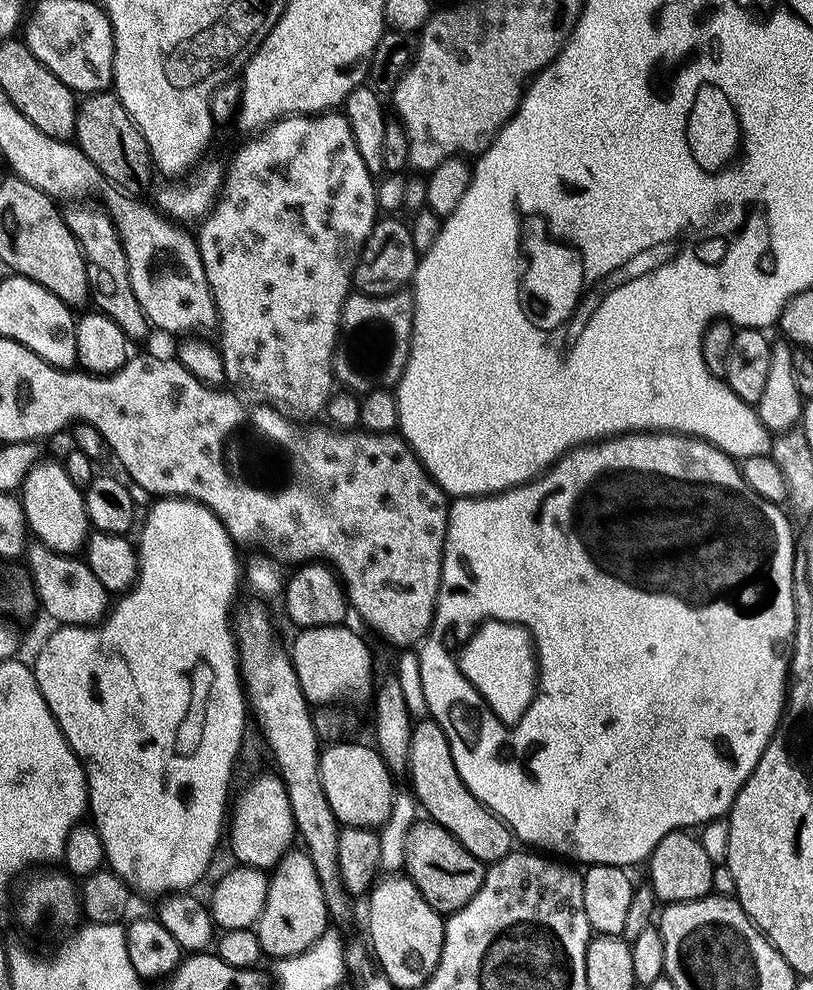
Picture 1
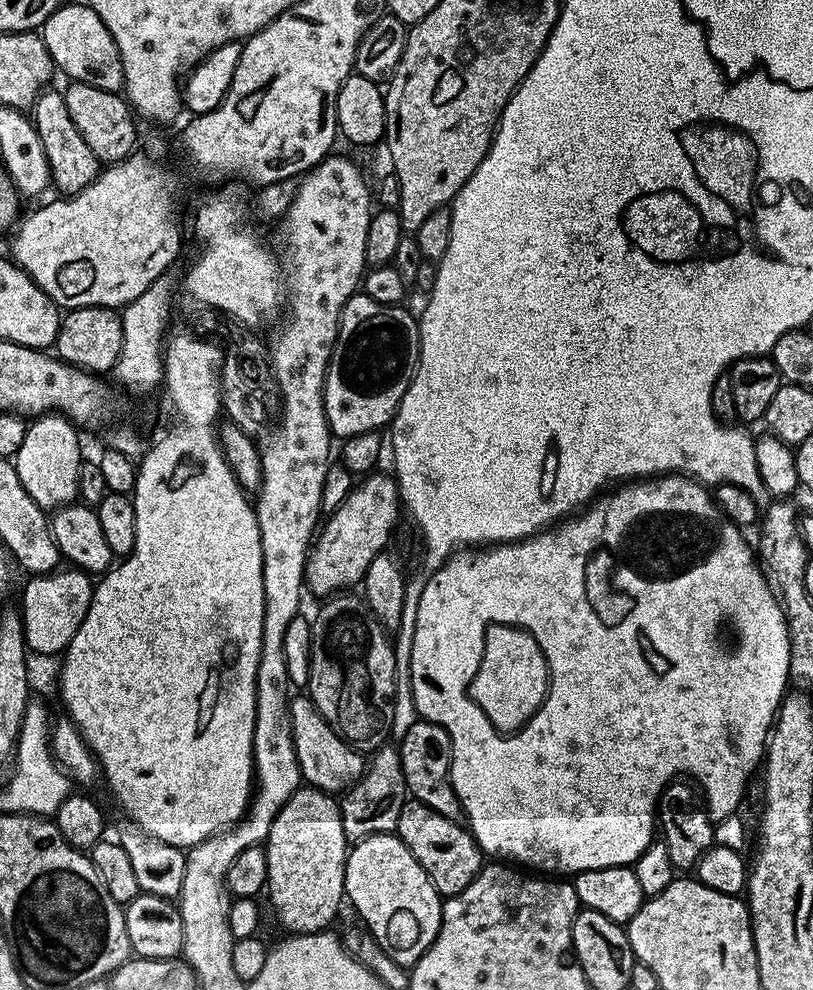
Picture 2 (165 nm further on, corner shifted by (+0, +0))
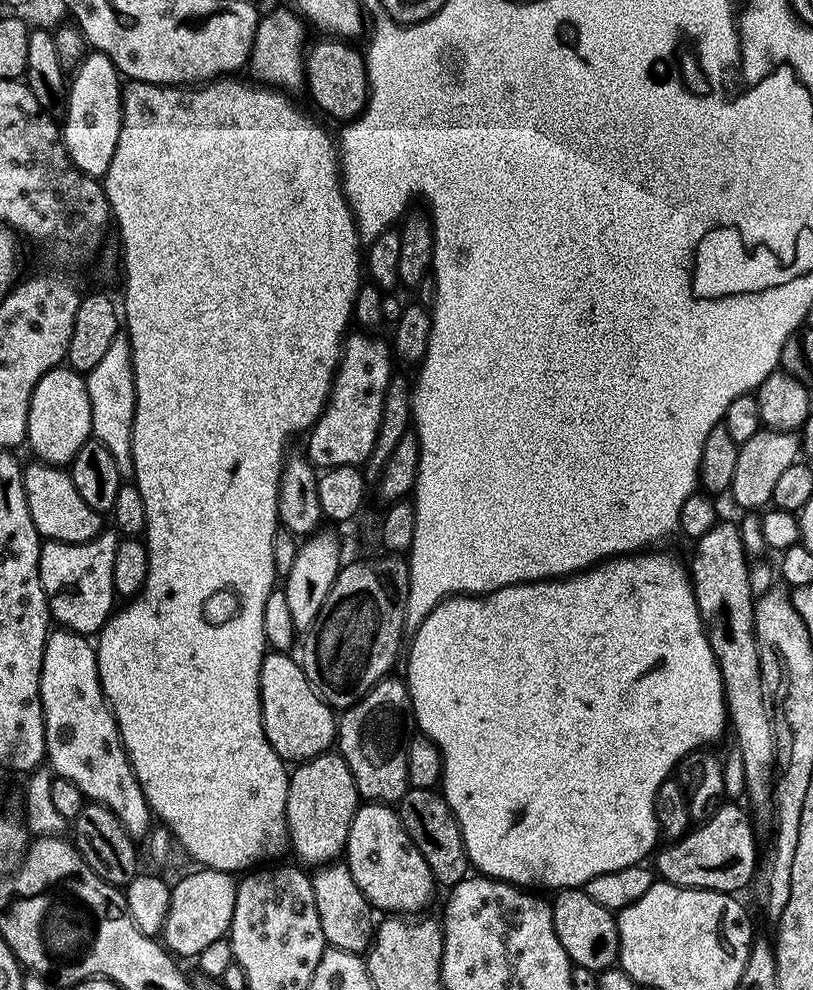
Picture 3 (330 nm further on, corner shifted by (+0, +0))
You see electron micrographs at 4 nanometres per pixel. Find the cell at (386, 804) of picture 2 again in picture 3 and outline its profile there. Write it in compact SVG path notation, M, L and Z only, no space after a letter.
M396 674L379 680L357 704L339 713L335 747L346 766L350 766L356 795L361 801L383 802L392 806L406 795L410 787L406 754L413 728L412 699L408 697L408 686Z

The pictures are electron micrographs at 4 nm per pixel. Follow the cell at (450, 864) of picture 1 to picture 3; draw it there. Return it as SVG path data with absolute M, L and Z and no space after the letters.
M409 787L405 796L398 801L398 815L406 834L418 846L422 858L426 858L426 866L430 866L430 874L437 885L445 884L450 890L461 884L470 875L468 851L462 838L460 823L450 810L448 800L435 787Z

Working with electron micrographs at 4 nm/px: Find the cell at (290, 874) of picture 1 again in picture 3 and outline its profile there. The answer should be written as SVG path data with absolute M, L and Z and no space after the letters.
M329 750L313 760L297 763L288 777L286 798L291 851L296 851L298 859L313 866L333 863L339 857L336 855L345 851L357 807L354 778L339 751Z

